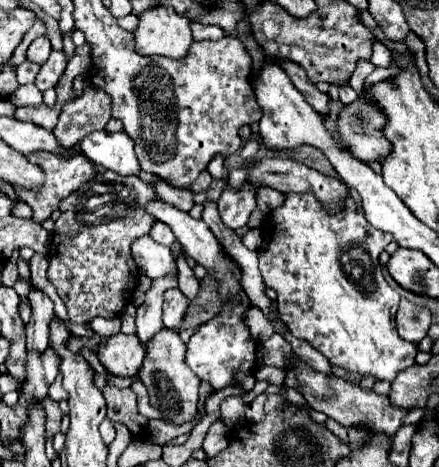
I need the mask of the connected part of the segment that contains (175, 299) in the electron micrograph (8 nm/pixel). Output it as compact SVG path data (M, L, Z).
M169 288L165 290L165 304L163 304L163 324L167 328L175 328L183 316L185 310L189 306L189 298L183 296L183 292L179 288Z

